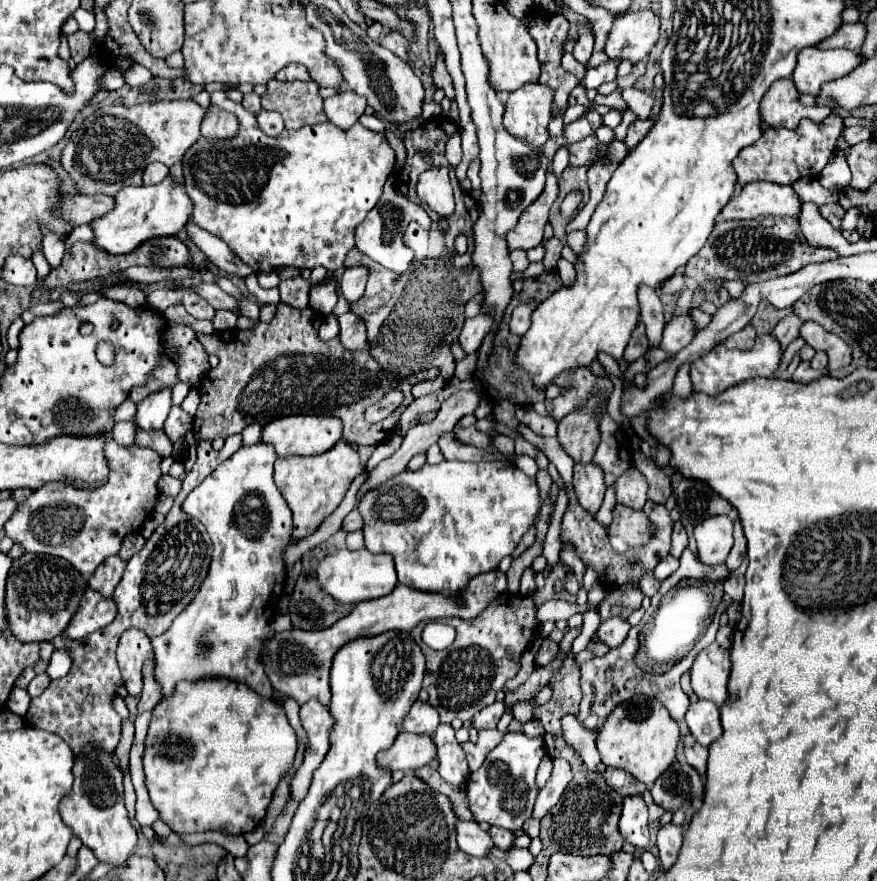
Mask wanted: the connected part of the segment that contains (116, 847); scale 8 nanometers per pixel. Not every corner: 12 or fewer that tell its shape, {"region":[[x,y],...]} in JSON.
{"region":[[85,745],[63,821],[99,861],[123,865],[137,845],[121,771]]}

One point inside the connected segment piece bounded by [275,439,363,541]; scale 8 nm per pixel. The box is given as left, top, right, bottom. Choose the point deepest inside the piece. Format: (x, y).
(313, 487)

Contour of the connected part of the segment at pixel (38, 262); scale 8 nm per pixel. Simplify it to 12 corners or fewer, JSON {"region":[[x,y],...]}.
{"region":[[41,249],[33,255],[39,279],[49,273],[49,263]]}

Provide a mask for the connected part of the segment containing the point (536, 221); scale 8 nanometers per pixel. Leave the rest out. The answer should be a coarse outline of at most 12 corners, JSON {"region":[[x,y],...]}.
{"region":[[557,179],[547,185],[507,233],[509,251],[533,249],[543,241],[549,207],[557,199]]}

